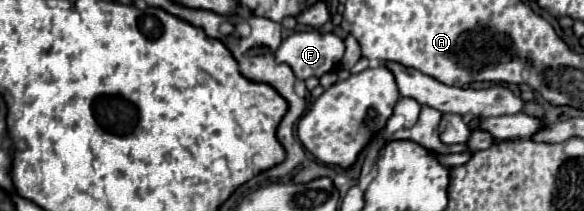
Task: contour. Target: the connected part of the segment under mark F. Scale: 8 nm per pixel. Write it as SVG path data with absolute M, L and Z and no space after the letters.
M318 30L294 32L276 50L276 62L288 64L296 78L324 76L332 72L344 56L344 42L336 34L320 34Z

